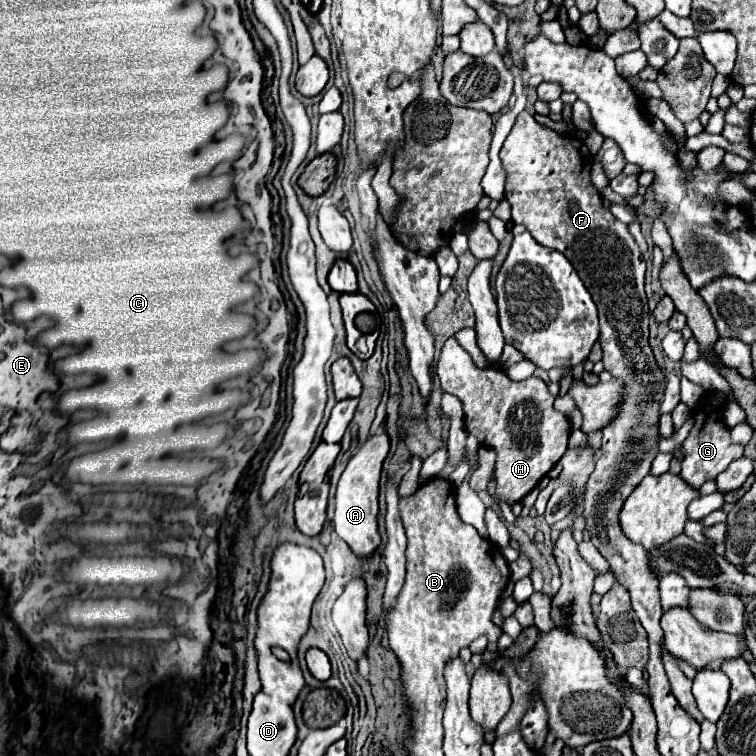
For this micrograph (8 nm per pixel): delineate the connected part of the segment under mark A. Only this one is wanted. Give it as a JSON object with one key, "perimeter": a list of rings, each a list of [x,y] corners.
{"perimeter":[[[387,433],[369,437],[367,443],[361,447],[361,451],[349,461],[347,469],[343,471],[337,495],[335,495],[335,517],[333,527],[335,533],[349,545],[349,549],[361,557],[367,559],[375,553],[375,549],[381,545],[381,535],[377,527],[377,513],[379,513],[379,477],[381,477],[381,465],[389,451],[389,437]]]}

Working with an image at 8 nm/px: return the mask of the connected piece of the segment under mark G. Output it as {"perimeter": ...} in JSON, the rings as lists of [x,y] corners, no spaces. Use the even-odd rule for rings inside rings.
{"perimeter":[[[711,393],[705,397],[705,401],[693,411],[693,427],[681,445],[681,453],[683,453],[681,477],[693,489],[699,489],[705,481],[715,479],[735,459],[743,457],[743,445],[737,445],[731,441],[731,433],[729,433],[729,427],[723,423],[723,409],[719,405],[721,403]]]}

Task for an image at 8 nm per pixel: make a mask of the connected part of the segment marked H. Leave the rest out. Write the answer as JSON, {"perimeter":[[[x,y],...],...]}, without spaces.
{"perimeter":[[[455,337],[445,341],[437,367],[441,389],[455,395],[463,405],[465,431],[497,453],[497,499],[509,505],[521,501],[563,457],[571,433],[569,419],[553,407],[555,397],[547,391],[547,383],[537,377],[511,381],[497,367],[479,369]]]}

